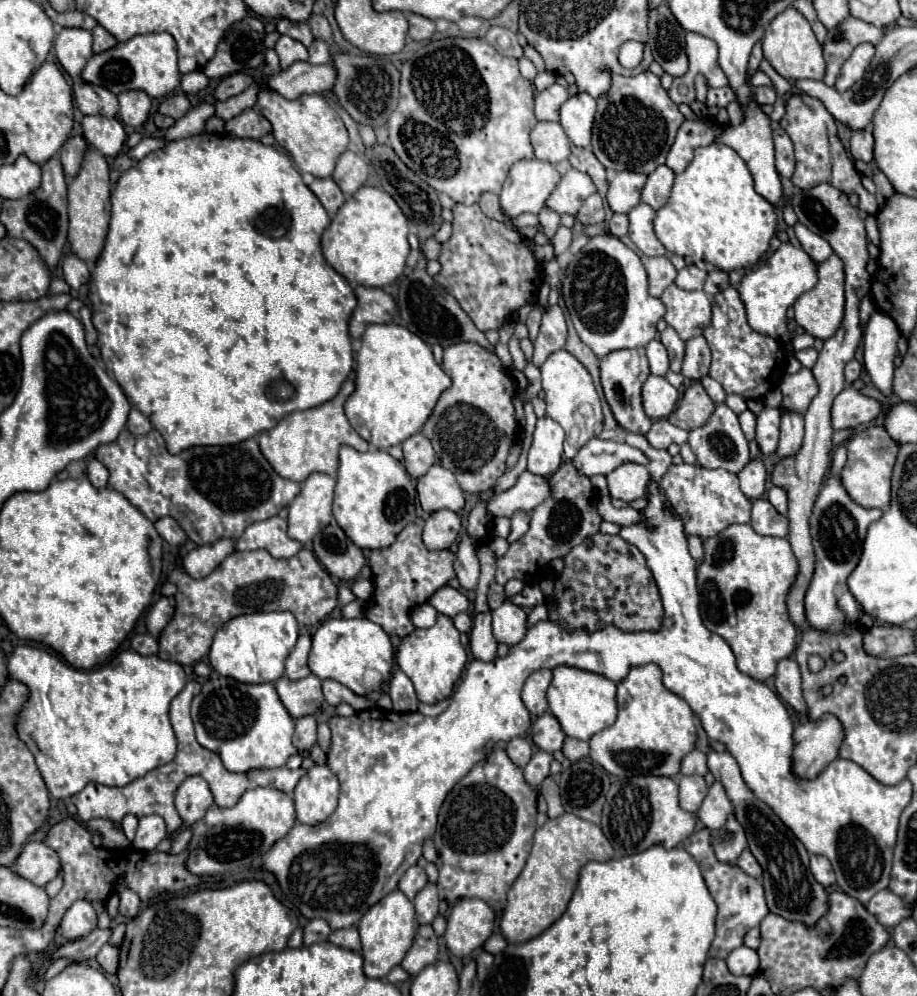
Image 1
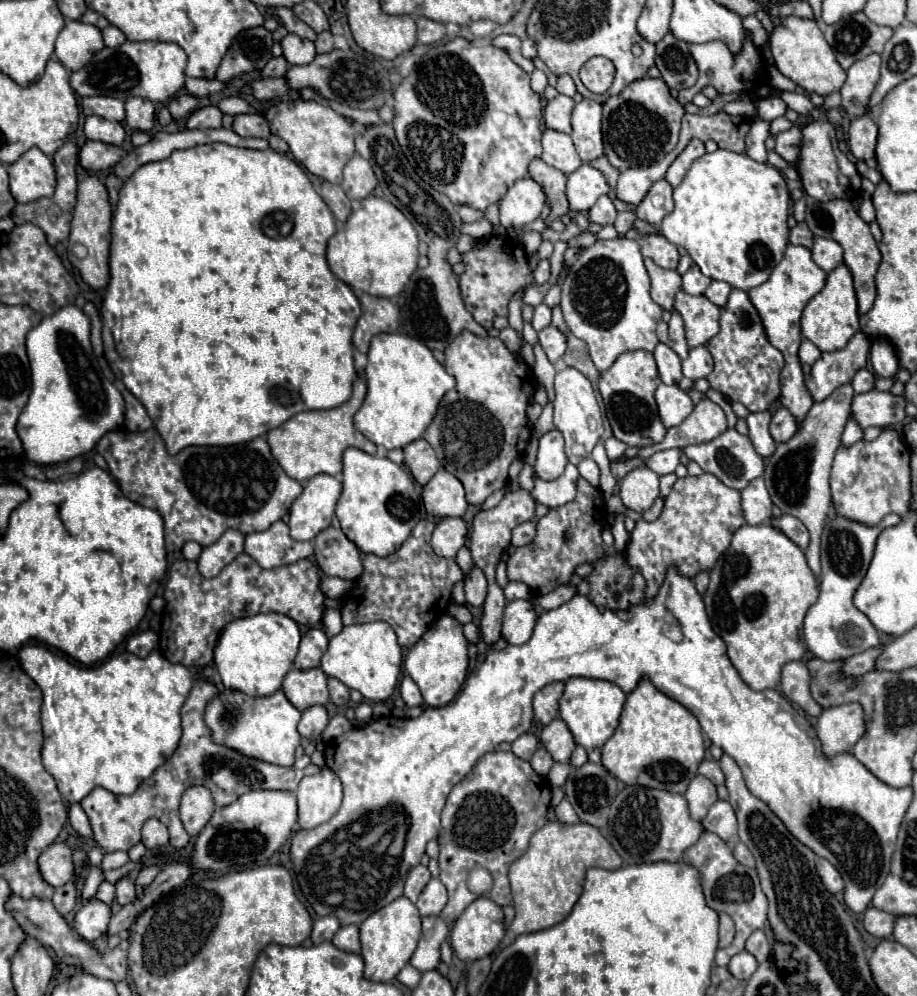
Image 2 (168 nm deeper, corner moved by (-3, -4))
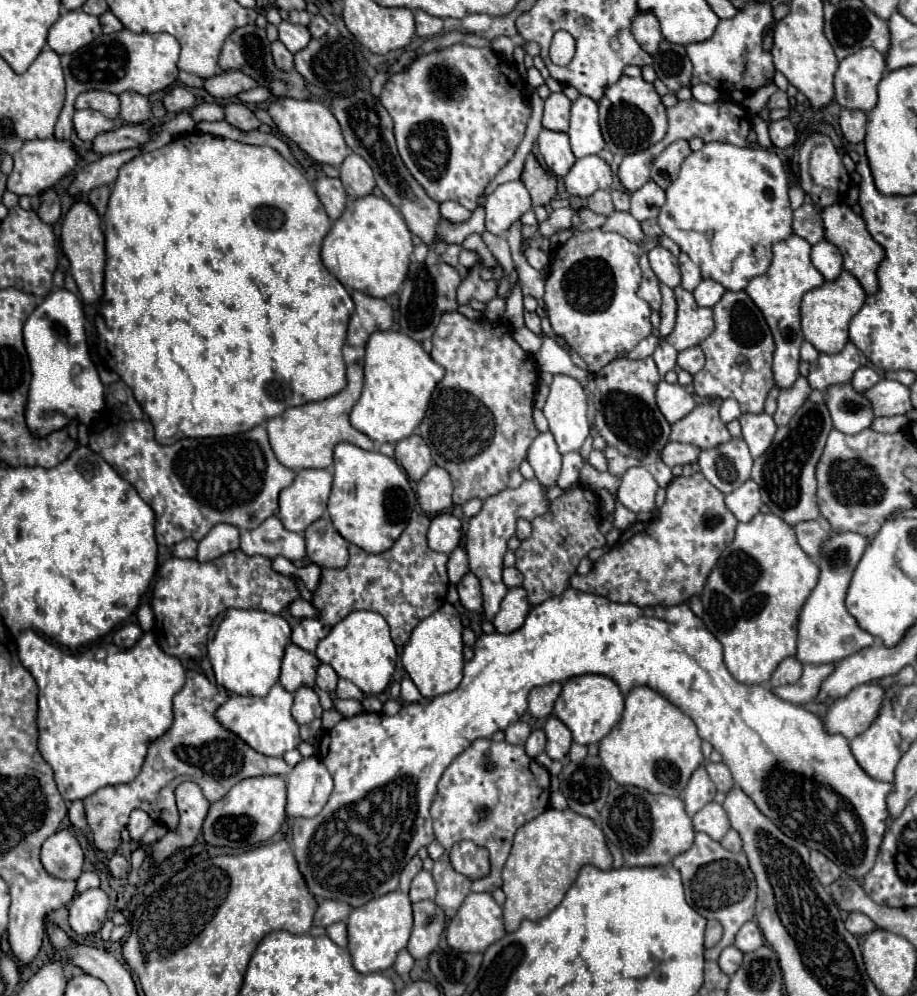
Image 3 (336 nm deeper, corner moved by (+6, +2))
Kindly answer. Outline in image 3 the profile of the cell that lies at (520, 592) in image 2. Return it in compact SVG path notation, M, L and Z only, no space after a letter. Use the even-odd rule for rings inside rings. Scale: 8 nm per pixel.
M507 567L507 569L503 569L503 583L505 583L507 589L521 587L523 585L523 575L515 567Z

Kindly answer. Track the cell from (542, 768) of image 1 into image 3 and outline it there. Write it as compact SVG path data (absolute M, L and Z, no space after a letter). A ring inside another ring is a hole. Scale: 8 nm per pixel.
M535 729L535 731L529 735L527 743L525 743L525 753L527 753L531 759L535 759L539 753L543 753L543 749L545 749L545 735L543 735L541 729Z

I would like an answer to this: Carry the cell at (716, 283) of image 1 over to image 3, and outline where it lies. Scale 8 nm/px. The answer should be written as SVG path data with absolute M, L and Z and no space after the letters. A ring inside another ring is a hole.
M703 279L697 289L693 291L693 297L697 301L697 305L701 307L713 307L725 293L725 287L713 279Z

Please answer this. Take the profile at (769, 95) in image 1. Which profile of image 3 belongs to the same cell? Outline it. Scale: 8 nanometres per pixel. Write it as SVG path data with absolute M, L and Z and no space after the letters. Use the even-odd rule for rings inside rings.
M775 91L769 101L767 101L767 111L773 111L773 109L781 109L781 107L787 107L789 101L787 101L787 93L785 91Z

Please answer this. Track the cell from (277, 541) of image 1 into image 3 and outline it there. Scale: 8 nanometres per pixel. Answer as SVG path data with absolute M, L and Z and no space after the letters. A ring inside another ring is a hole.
M269 517L259 527L241 533L241 551L251 557L263 555L273 559L283 555L297 561L305 557L305 539L303 533L287 531L277 517Z

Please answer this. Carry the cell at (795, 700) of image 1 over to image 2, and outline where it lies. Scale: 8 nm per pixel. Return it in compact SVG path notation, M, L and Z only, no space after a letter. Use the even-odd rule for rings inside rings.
M792 661L784 665L780 691L812 717L818 717L824 711L810 695L810 671L804 661Z

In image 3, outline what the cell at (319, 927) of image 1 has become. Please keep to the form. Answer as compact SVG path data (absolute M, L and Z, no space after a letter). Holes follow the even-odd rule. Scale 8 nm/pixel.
M323 901L313 917L313 925L317 927L329 927L331 923L345 921L345 917L351 913L351 907L347 903L335 903L335 901Z

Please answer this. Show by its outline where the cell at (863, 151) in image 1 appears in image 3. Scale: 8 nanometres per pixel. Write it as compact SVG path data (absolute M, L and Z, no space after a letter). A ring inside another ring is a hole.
M843 109L841 111L839 125L841 125L843 137L849 143L855 145L865 139L865 123L867 123L867 117L863 111L859 111L859 109Z

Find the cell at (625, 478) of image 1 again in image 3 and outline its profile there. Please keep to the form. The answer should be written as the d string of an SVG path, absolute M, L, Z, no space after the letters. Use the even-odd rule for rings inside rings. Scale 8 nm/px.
M631 467L621 475L617 499L629 511L653 511L655 509L655 493L659 485L653 475L643 467Z

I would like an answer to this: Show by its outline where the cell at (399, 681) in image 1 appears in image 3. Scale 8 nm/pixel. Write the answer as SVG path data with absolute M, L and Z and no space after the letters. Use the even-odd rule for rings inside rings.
M407 675L401 679L401 699L407 701L407 703L415 703L415 701L421 701L423 699L421 693L417 691L415 683Z

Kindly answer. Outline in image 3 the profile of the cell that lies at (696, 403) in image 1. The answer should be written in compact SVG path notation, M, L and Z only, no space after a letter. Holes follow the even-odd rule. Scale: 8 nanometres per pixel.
M699 403L689 415L671 425L669 441L689 443L699 449L717 447L731 439L725 423L719 419L719 407L715 403Z

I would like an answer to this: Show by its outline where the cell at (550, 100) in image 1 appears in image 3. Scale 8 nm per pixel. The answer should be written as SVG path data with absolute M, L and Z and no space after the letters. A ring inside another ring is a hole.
M551 93L545 99L543 127L551 129L551 131L567 131L569 107L571 107L571 101L565 97L565 93Z

